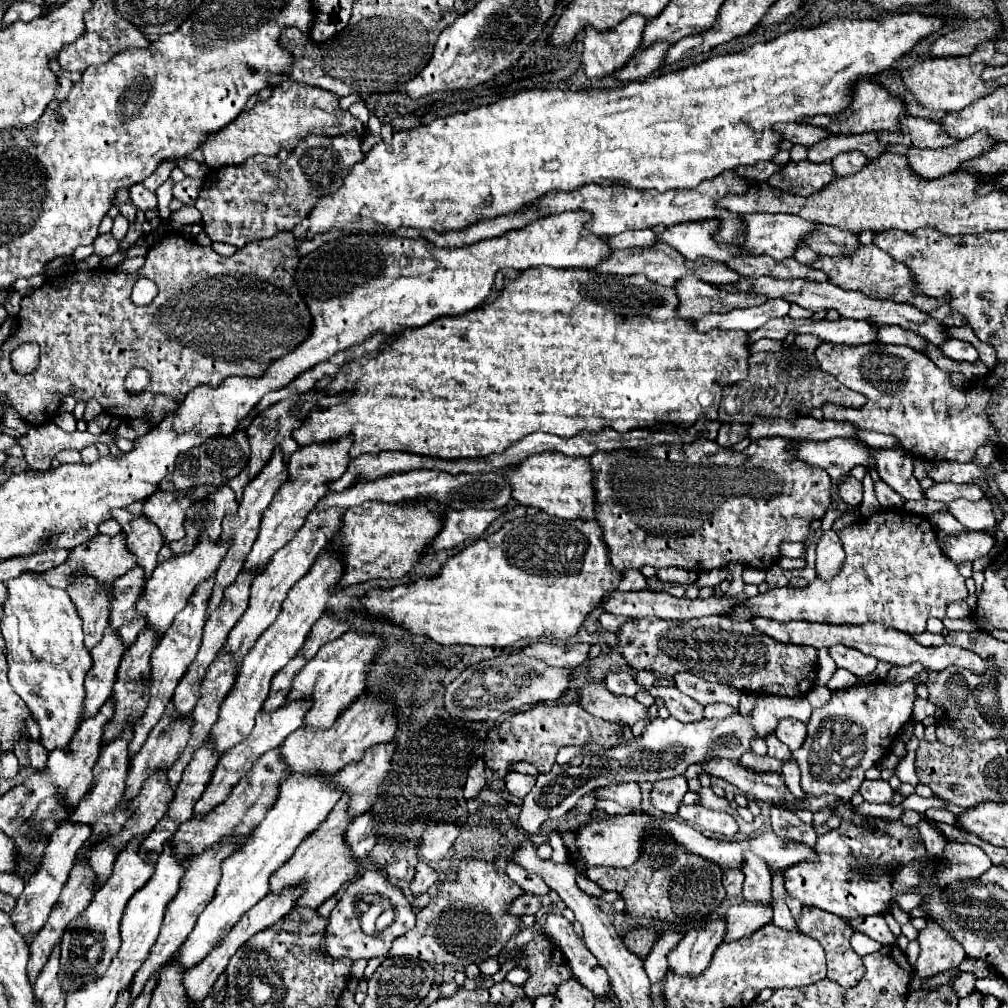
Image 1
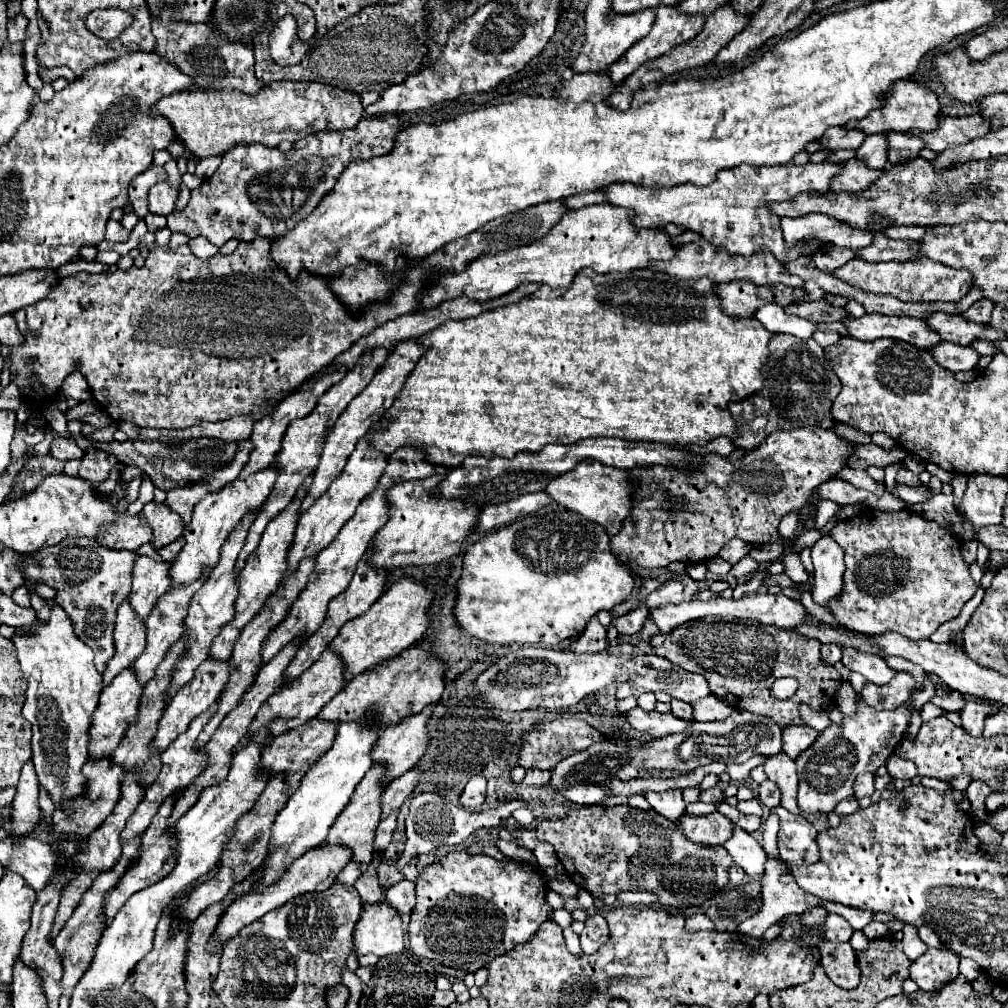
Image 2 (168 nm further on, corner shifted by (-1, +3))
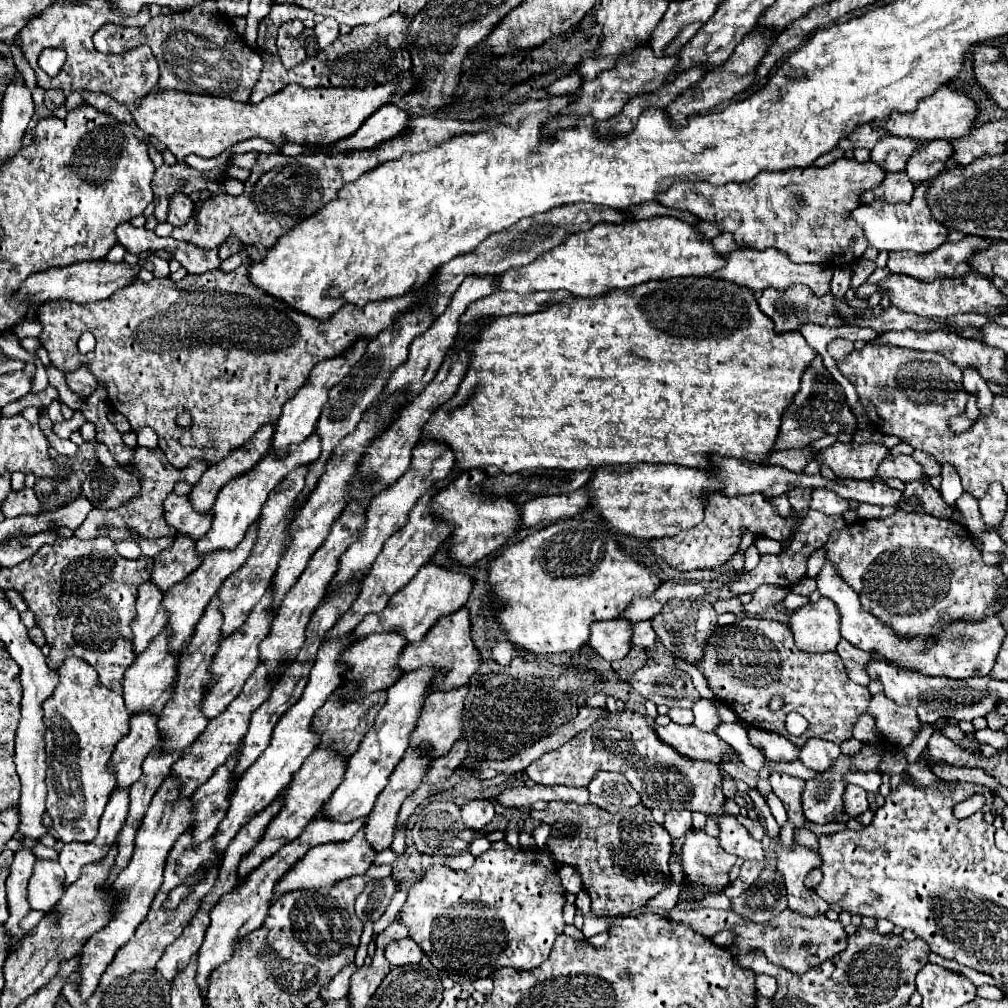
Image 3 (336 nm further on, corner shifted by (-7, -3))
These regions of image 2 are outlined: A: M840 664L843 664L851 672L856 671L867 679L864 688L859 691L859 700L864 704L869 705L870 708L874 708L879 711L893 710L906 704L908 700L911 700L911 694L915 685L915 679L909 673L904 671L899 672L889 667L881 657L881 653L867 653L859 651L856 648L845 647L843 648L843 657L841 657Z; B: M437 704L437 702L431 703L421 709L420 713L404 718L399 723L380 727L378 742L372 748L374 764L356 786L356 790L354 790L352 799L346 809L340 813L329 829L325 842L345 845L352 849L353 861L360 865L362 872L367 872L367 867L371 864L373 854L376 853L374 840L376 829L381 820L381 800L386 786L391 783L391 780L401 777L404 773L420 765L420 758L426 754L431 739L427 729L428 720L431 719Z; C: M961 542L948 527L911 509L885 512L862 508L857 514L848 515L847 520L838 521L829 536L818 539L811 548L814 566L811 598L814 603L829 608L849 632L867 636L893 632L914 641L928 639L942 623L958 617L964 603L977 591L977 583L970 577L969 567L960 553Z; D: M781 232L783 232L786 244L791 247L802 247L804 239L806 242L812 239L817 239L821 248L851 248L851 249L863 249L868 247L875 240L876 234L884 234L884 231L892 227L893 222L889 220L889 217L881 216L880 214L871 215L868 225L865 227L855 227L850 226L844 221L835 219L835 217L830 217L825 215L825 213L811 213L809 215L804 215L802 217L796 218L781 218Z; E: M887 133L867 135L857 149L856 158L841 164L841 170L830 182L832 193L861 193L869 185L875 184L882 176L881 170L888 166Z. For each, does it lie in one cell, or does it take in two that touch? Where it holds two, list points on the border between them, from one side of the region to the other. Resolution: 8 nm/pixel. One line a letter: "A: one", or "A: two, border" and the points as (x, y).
A: two, border (896, 672), (885, 684), (868, 682)
B: two, border (374, 762), (381, 761), (384, 764), (386, 775), (391, 779)
C: two, border (828, 536), (844, 553), (843, 589), (828, 604), (829, 607)
D: one
E: two, border (854, 158), (858, 158), (870, 168), (880, 170)

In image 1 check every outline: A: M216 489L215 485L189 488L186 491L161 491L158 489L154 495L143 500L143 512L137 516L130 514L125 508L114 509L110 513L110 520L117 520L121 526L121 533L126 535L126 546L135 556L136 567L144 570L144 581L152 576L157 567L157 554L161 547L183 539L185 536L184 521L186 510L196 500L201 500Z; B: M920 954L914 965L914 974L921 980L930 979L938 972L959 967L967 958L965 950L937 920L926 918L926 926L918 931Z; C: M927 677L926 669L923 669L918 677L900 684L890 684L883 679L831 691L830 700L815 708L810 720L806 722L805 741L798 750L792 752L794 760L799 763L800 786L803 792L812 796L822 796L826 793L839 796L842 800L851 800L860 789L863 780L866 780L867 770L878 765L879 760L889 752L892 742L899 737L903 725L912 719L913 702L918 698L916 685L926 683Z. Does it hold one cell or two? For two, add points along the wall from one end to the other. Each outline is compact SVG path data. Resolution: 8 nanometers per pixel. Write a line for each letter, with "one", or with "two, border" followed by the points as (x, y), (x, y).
A: two, border (141, 514), (158, 529), (164, 543)
B: one
C: one

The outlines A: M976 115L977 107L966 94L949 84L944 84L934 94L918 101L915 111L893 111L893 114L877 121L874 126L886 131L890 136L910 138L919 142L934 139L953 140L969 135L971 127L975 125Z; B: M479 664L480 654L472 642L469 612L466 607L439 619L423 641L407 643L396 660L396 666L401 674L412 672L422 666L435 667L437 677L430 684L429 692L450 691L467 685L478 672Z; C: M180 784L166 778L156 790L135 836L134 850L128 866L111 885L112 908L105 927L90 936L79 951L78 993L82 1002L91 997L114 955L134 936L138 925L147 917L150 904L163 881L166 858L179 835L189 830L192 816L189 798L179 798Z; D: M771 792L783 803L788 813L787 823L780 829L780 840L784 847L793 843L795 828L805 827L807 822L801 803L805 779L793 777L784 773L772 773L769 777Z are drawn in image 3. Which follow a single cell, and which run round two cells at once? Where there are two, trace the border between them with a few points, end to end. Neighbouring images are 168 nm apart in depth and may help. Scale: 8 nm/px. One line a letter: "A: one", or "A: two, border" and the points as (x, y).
A: one
B: one
C: one
D: one

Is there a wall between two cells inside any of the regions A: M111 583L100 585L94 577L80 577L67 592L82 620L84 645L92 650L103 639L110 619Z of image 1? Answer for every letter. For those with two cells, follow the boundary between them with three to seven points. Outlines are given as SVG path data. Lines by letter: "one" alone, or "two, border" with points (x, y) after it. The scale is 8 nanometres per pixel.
A: one

